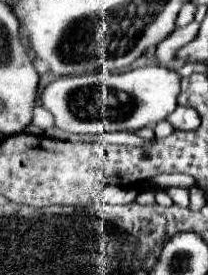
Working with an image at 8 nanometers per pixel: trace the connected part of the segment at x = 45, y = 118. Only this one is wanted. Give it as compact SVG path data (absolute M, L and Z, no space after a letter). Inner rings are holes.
M37 105L35 111L33 111L33 125L41 127L43 131L49 131L49 129L55 127L55 121L53 121L53 115L45 107Z

